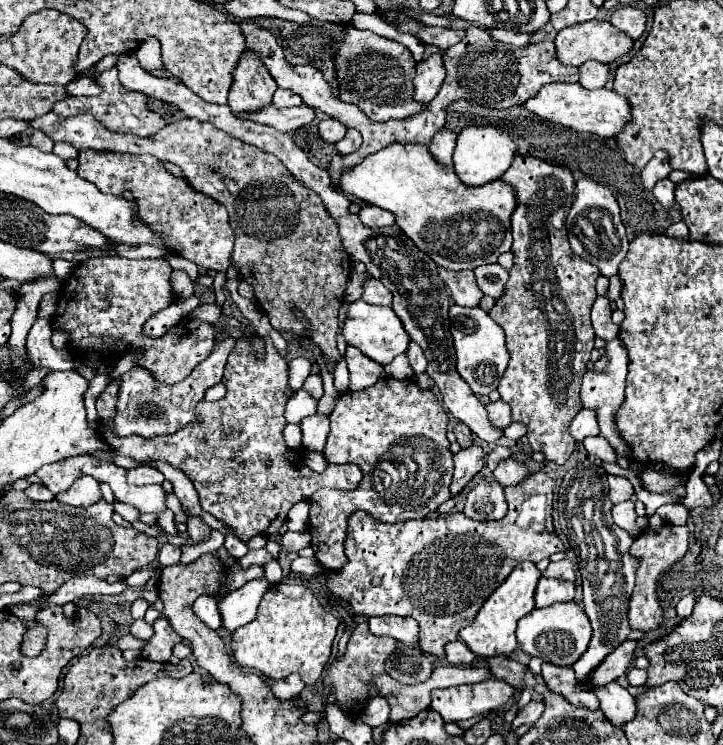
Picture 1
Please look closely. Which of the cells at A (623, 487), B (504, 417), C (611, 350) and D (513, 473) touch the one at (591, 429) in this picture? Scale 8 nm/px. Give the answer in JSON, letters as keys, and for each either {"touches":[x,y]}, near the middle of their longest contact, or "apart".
{"A":"apart","B":"apart","C":{"touches":[595,416]},"D":"apart"}

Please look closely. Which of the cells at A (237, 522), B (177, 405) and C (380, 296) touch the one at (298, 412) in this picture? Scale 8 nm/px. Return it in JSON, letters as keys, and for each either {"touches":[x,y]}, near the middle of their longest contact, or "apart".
{"A":{"touches":[284,408]},"B":"apart","C":"apart"}

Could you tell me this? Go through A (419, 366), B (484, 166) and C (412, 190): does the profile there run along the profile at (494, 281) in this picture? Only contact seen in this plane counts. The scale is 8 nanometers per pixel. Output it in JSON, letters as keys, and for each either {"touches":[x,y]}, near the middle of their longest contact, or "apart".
{"A":"apart","B":"apart","C":{"touches":[484,264]}}

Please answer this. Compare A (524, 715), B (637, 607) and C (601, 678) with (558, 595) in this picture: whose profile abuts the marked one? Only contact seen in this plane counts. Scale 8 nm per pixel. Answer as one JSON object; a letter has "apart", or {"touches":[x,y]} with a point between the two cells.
{"A":"apart","B":"apart","C":"apart"}

